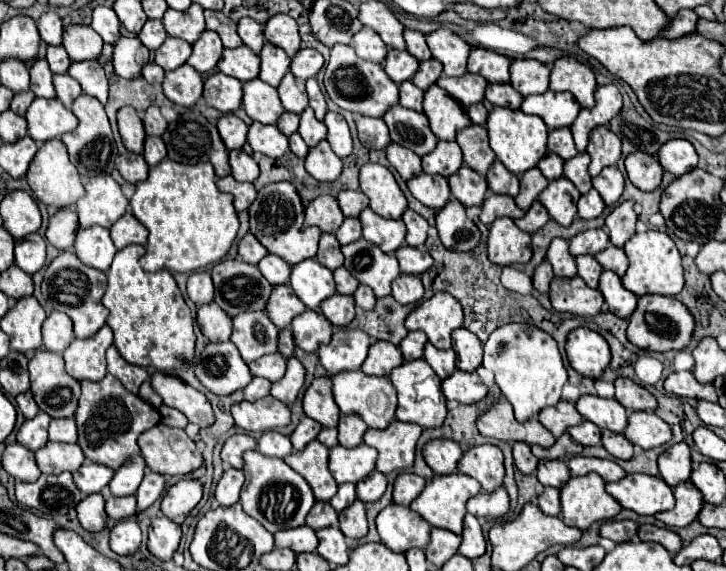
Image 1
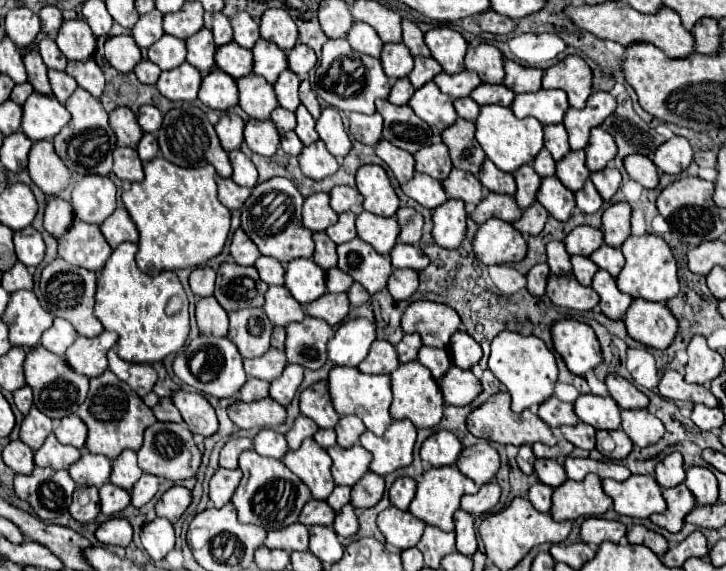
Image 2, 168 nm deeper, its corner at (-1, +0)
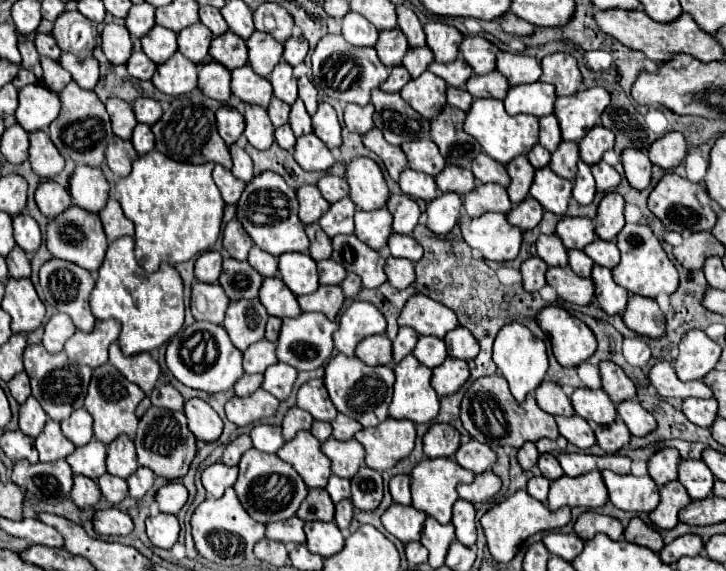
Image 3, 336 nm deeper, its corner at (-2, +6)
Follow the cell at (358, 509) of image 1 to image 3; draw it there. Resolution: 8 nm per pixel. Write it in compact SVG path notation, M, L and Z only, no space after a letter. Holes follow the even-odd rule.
M343 500L335 506L335 524L339 526L339 530L347 530L347 526L353 520L353 504L351 500Z

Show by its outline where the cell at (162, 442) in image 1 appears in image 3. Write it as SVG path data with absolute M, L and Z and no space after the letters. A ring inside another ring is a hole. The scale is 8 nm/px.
M151 406L139 420L135 448L137 448L139 466L147 466L157 476L165 476L167 480L183 478L189 472L189 466L197 454L195 434L189 430L185 414L171 412L165 408L155 408L155 406Z

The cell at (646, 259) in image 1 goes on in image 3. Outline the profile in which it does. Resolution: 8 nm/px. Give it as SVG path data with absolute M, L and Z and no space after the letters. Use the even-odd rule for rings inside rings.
M625 224L625 228L617 234L617 246L621 250L621 262L613 268L613 280L621 288L631 294L655 298L657 294L673 294L679 286L679 274L673 262L667 258L661 242L653 234L649 226L641 224Z

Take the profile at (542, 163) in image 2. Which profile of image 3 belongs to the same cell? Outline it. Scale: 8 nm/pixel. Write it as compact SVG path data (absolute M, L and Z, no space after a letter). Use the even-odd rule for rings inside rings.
M535 144L527 154L527 160L533 164L533 168L545 168L551 160L551 154L541 144Z

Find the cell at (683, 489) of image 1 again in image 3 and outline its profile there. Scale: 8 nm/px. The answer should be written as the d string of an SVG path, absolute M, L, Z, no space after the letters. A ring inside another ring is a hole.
M673 480L661 488L661 502L659 506L649 514L651 522L659 528L675 528L677 526L677 514L681 508L685 508L691 502L687 490L679 480Z

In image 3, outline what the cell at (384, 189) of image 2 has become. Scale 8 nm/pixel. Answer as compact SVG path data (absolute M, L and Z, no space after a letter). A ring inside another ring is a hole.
M371 158L353 160L347 166L345 174L349 182L349 198L355 202L359 210L375 210L385 208L389 200L389 188L383 176L381 166Z

